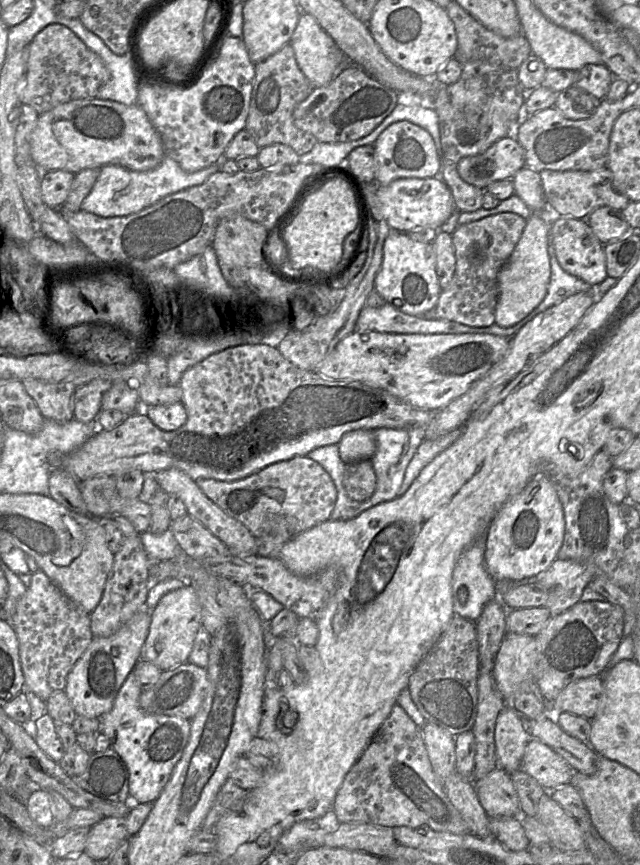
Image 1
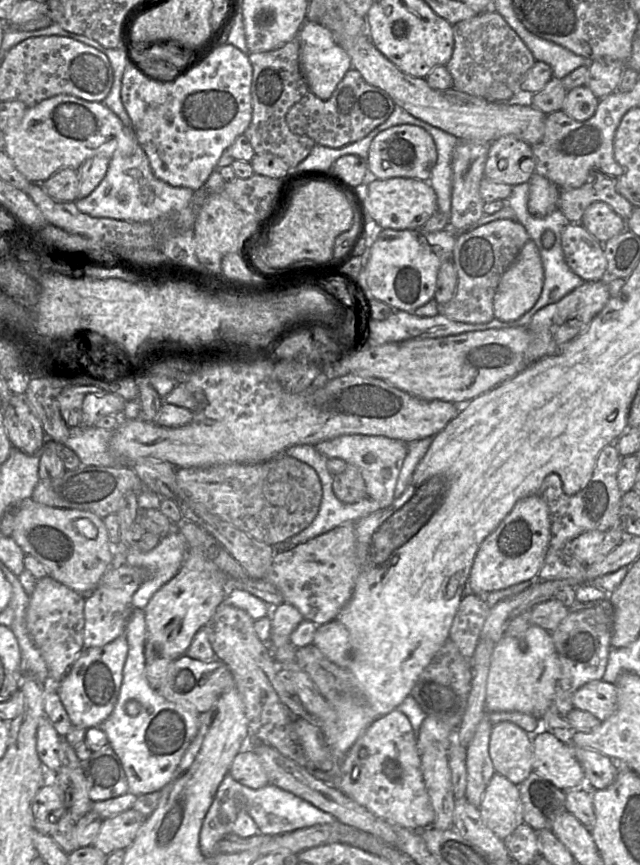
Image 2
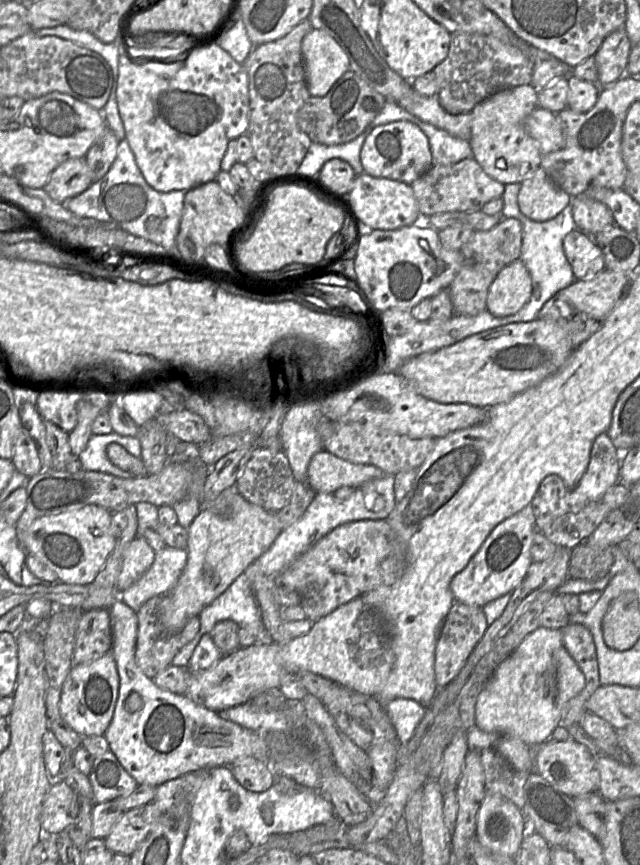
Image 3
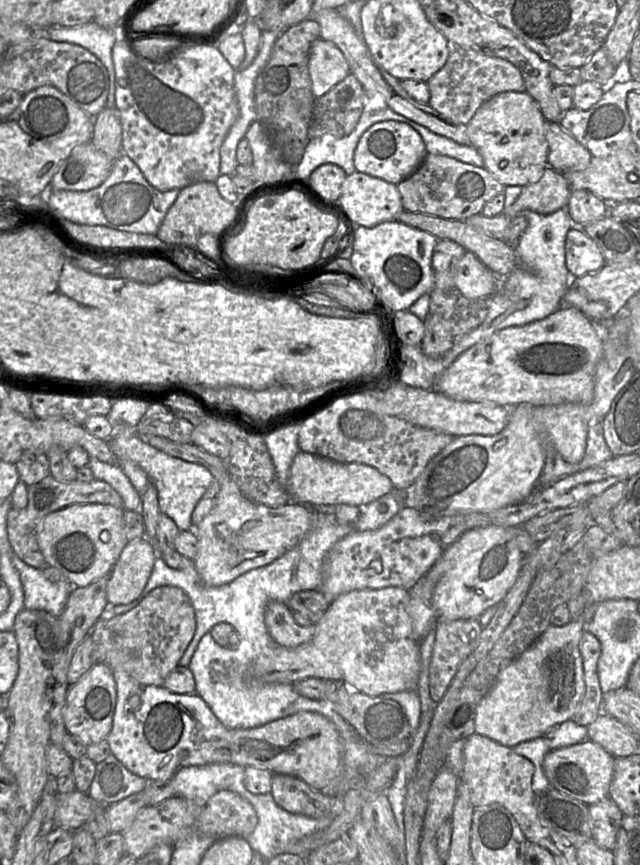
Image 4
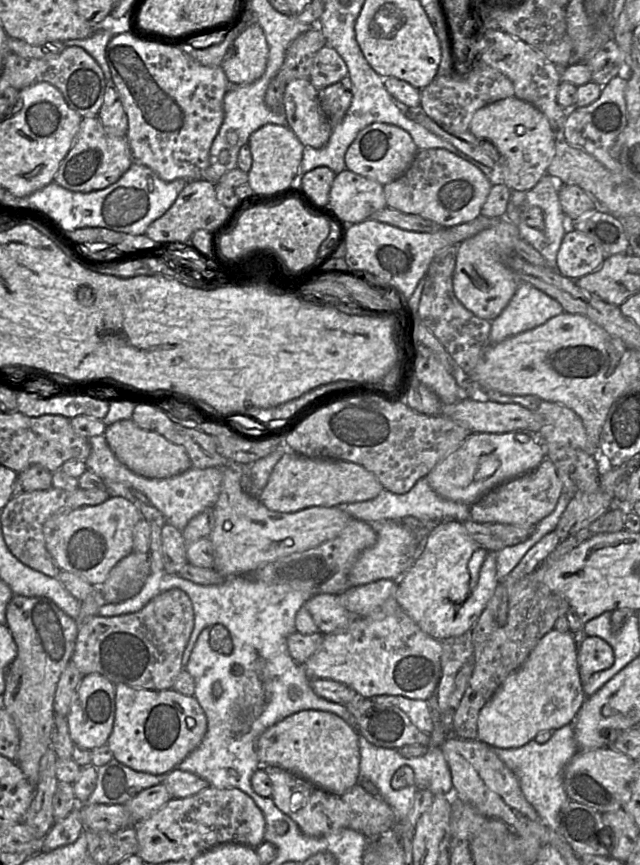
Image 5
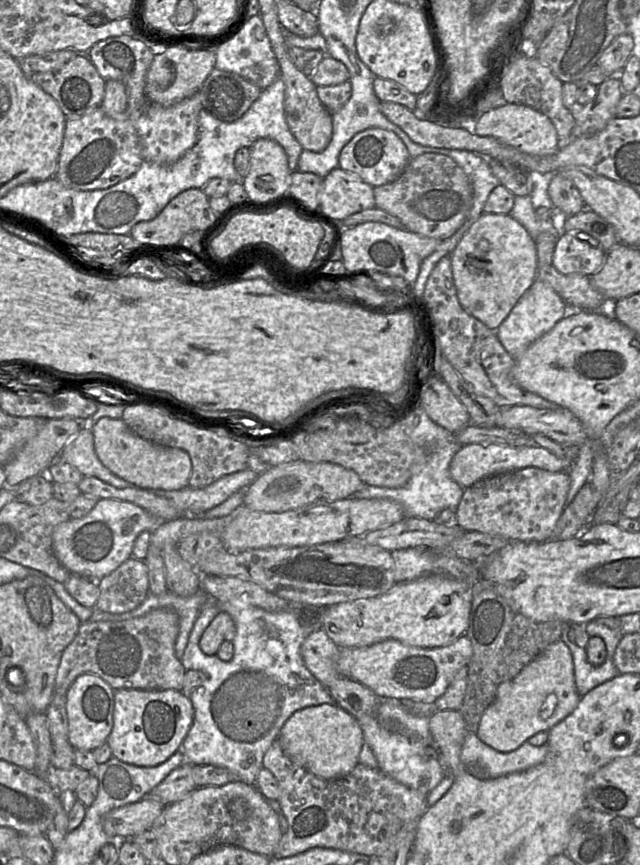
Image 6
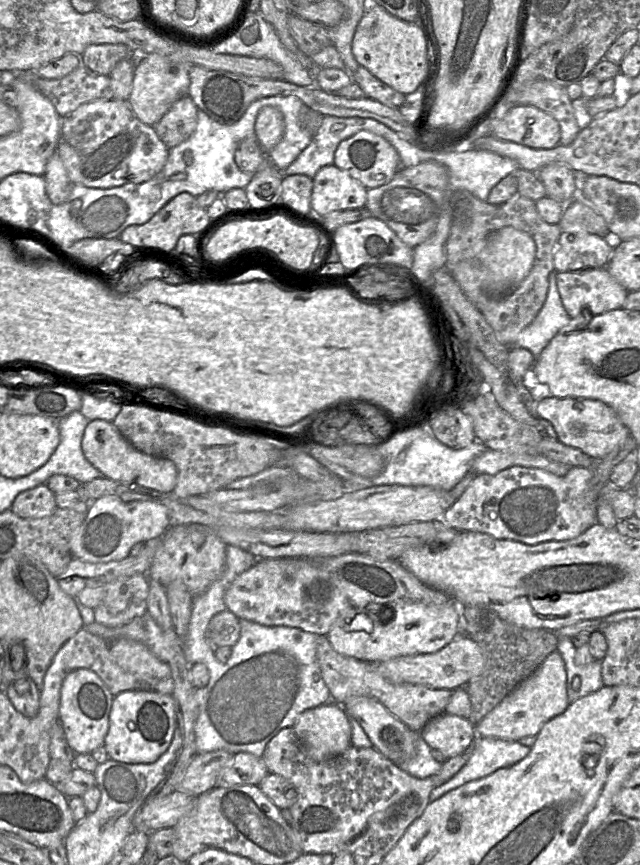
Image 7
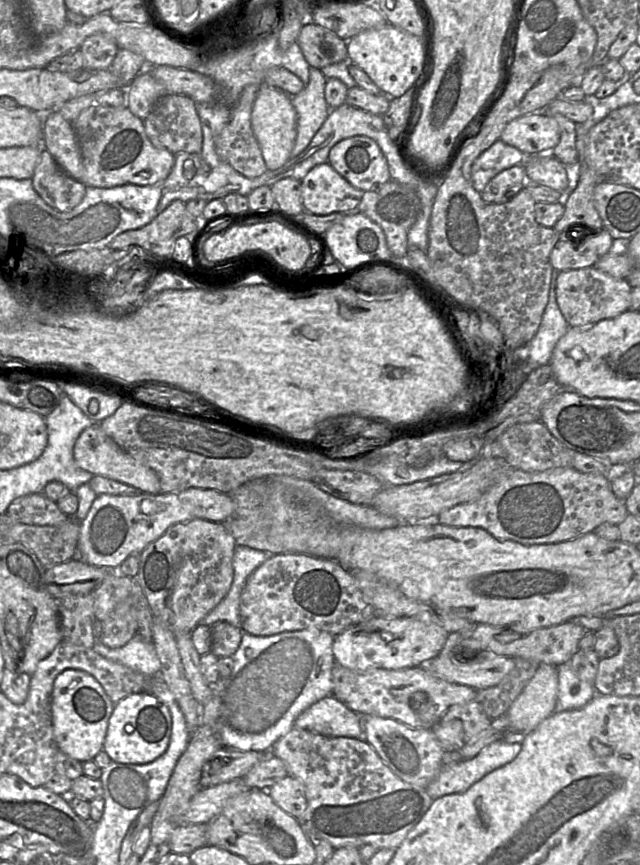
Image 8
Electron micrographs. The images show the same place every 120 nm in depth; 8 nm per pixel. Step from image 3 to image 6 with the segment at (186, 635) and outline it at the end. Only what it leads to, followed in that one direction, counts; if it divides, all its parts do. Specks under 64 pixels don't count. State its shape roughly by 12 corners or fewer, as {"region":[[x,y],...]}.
{"region":[[179,617],[86,621],[55,692],[95,674],[113,690],[182,691]]}

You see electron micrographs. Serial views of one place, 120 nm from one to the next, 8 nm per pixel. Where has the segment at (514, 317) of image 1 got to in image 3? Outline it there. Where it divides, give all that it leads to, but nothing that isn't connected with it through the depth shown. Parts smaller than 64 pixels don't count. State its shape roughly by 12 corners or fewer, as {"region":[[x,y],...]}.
{"region":[[519,258],[500,270],[486,307],[496,317],[517,313],[531,298]]}

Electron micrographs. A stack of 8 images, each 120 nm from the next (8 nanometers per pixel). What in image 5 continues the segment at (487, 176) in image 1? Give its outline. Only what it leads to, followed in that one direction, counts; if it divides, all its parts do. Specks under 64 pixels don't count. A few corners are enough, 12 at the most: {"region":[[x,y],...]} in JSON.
{"region":[[515,96],[478,109],[469,131],[496,147],[494,178],[529,191],[561,138]]}

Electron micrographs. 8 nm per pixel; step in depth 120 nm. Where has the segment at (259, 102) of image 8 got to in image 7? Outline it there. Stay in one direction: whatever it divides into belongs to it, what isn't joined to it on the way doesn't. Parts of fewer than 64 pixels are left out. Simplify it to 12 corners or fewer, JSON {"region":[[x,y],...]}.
{"region":[[263,107],[255,135],[267,154],[282,139],[282,113]]}

